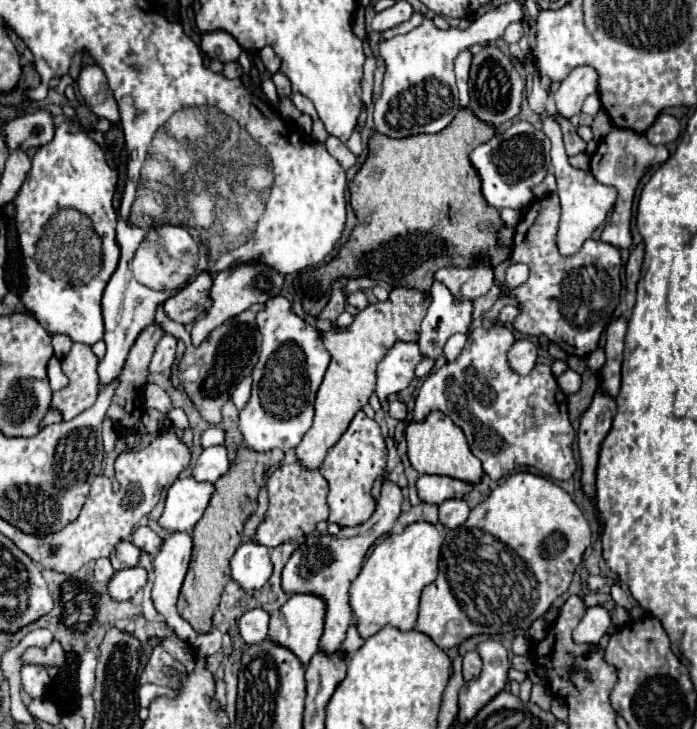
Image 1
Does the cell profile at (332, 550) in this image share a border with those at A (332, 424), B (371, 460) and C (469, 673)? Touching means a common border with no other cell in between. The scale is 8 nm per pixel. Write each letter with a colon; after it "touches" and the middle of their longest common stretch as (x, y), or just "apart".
A: apart
B: touches (361, 523)
C: apart

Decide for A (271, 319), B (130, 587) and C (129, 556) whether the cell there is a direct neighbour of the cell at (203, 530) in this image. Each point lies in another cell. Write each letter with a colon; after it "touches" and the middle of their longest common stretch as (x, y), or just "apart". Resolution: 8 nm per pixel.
A: touches (265, 451)
B: apart
C: apart

